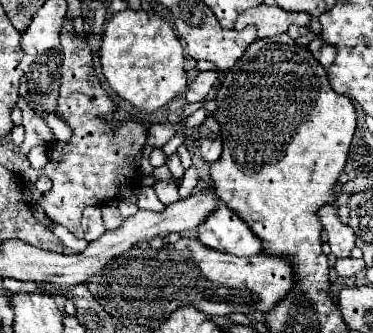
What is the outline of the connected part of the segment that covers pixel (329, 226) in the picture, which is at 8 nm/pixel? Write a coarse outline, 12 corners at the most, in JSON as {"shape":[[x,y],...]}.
{"shape":[[338,194],[332,206],[320,208],[318,216],[328,234],[330,264],[350,258],[354,232],[340,222],[338,208],[350,202]]}

